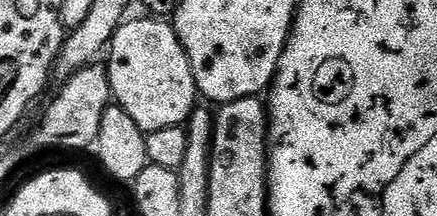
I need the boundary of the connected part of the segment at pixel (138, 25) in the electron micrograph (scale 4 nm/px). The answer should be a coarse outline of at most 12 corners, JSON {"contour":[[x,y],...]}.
{"contour":[[130,17],[107,47],[139,129],[185,126],[199,95],[177,31]]}

